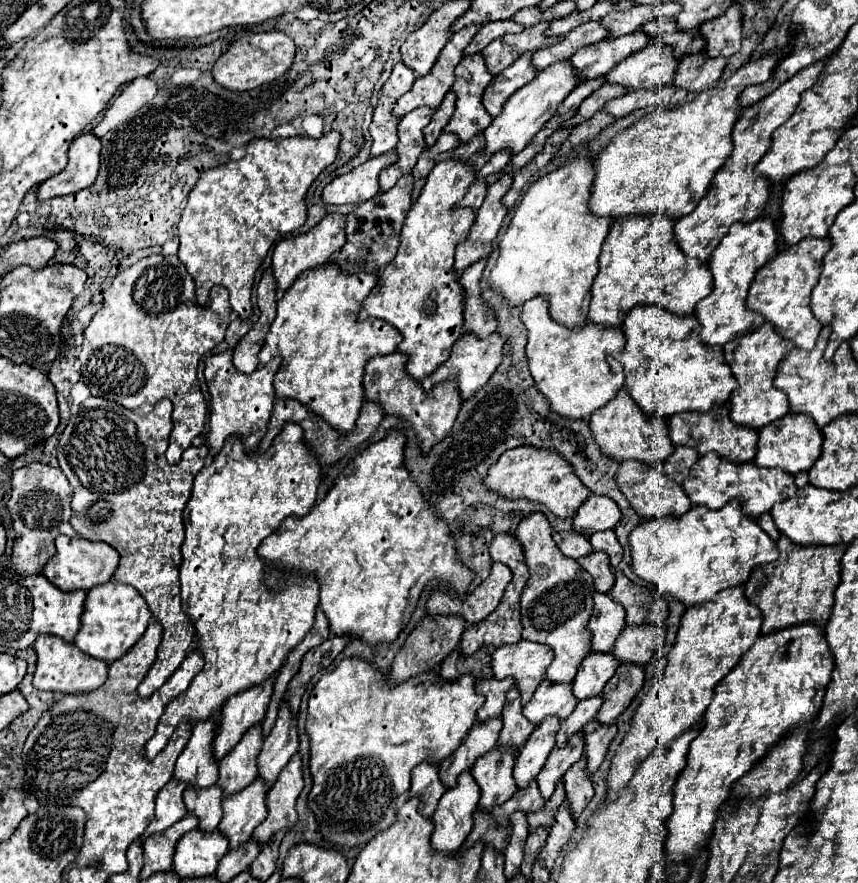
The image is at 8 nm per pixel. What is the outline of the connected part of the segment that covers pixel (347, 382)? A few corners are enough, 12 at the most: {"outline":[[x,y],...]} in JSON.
{"outline":[[324,263],[278,301],[260,365],[338,431],[400,331],[358,321],[378,273]]}

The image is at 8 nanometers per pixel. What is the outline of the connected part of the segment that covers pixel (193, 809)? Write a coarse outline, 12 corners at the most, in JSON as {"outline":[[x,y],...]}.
{"outline":[[188,787],[184,803],[202,831],[216,831],[222,819],[222,791]]}

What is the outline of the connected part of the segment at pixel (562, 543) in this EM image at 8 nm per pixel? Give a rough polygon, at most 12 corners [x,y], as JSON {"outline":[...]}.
{"outline":[[574,529],[554,533],[566,557],[580,559],[592,551],[588,537]]}

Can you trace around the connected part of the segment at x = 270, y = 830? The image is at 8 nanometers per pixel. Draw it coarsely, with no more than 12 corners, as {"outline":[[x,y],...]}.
{"outline":[[294,753],[268,793],[268,817],[254,829],[258,843],[296,823],[304,787],[302,757]]}

